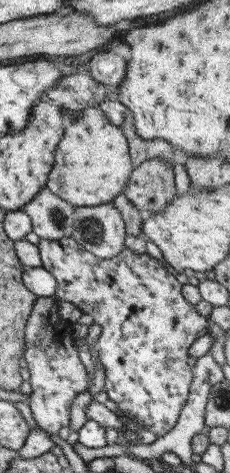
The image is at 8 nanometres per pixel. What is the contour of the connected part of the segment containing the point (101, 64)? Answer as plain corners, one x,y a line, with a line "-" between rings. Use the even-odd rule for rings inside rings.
122,37
111,42
117,46
111,46
109,50
96,52
91,56
89,70
91,77
102,85
117,86
125,78
127,72
127,62
131,58
131,49
129,45
121,41
-
119,43
119,44
117,44

